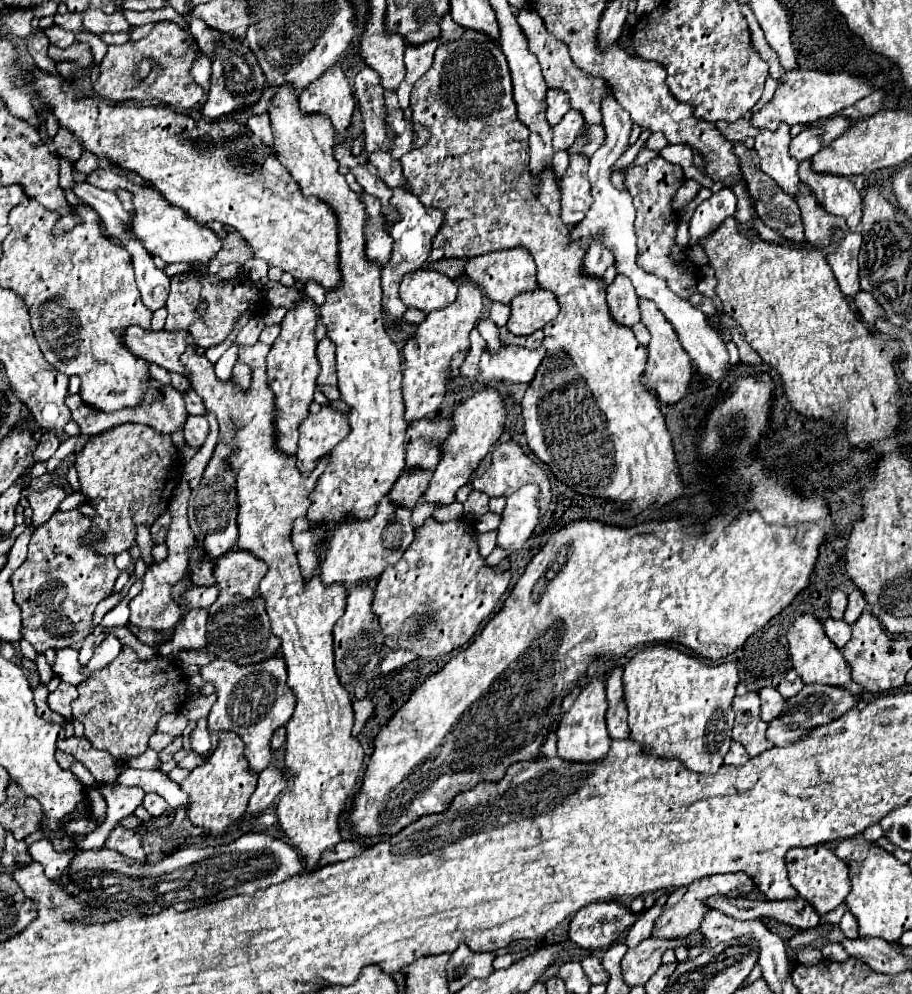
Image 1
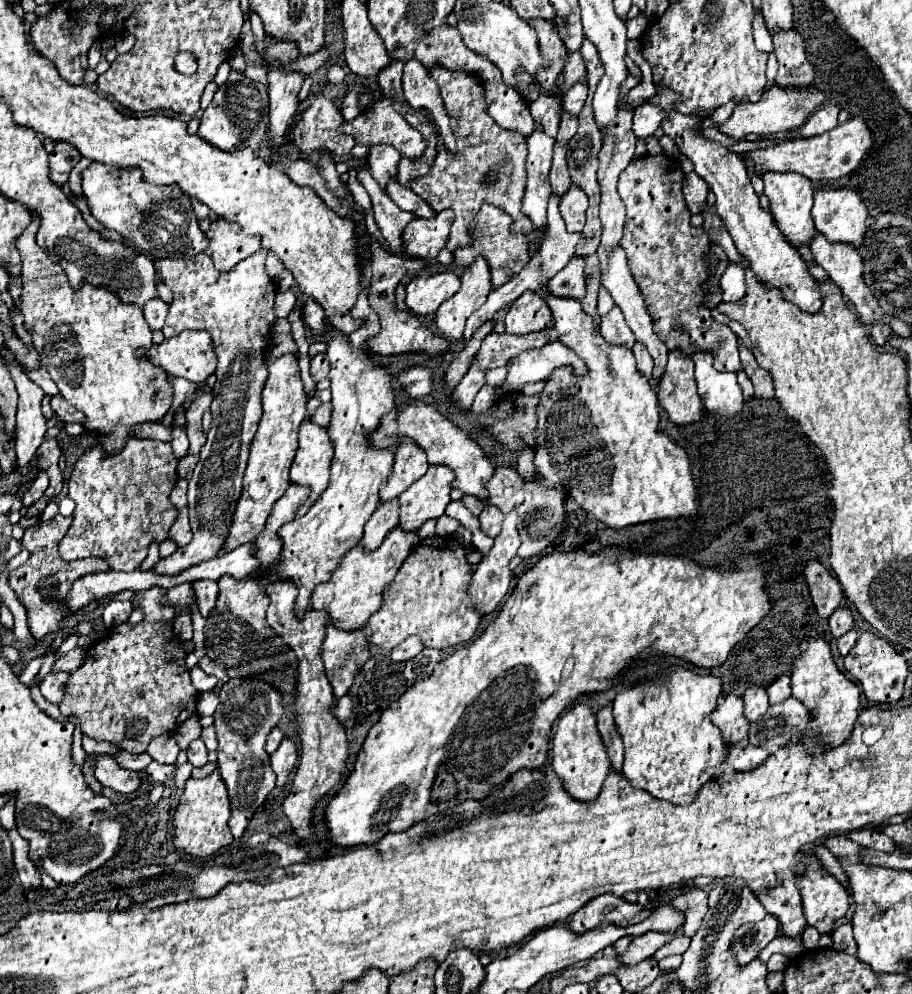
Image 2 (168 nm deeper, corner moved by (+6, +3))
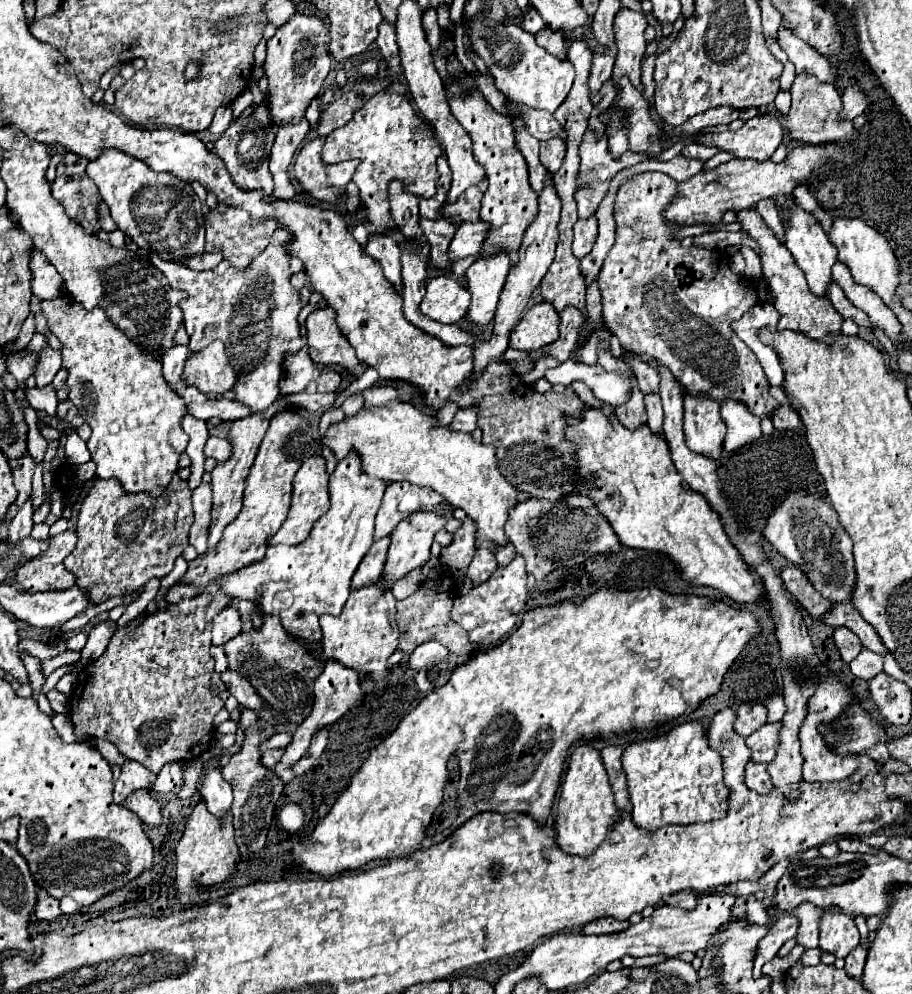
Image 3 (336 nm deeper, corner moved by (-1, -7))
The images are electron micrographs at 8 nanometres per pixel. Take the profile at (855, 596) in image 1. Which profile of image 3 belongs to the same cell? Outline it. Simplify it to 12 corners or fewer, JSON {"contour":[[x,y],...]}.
{"contour":[[835,628],[835,646],[849,664],[859,652],[859,638],[849,628]]}

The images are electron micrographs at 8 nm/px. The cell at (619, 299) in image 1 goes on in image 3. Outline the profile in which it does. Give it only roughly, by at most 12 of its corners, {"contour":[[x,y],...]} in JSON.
{"contour":[[623,350],[623,362],[635,372],[643,394],[659,390],[655,368],[635,352]]}

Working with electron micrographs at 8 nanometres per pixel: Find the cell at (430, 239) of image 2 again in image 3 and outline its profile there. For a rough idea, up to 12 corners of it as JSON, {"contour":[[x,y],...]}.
{"contour":[[463,222],[447,248],[449,262],[481,251],[487,224]]}

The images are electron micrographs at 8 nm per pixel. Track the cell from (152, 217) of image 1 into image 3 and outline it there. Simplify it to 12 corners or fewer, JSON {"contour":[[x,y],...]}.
{"contour":[[115,148],[89,162],[117,228],[161,260],[203,252],[191,184]]}

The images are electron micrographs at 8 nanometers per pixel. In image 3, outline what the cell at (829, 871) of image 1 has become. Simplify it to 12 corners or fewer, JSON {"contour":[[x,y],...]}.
{"contour":[[823,912],[819,948],[845,958],[859,930],[843,912]]}

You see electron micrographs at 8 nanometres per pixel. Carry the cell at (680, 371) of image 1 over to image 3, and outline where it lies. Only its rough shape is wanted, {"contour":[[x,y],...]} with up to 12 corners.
{"contour":[[683,394],[683,432],[693,452],[721,456],[725,424],[707,394]]}

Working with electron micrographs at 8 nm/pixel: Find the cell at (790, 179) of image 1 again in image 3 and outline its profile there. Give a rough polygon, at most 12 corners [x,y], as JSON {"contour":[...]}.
{"contour":[[795,200],[779,210],[785,246],[823,296],[835,244]]}

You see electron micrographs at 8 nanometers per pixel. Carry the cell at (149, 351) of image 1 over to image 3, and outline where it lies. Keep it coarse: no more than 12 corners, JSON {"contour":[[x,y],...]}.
{"contour":[[223,342],[193,352],[183,380],[199,392],[223,394],[235,372]]}

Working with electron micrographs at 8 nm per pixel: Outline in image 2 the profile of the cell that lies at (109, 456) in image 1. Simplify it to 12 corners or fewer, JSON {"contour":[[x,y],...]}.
{"contour":[[172,446],[76,462],[62,560],[138,570],[176,522]]}

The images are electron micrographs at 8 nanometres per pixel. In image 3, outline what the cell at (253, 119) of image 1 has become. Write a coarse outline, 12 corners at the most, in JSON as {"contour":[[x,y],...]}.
{"contour":[[389,232],[371,234],[367,256],[383,264],[385,278],[401,292],[397,240]]}

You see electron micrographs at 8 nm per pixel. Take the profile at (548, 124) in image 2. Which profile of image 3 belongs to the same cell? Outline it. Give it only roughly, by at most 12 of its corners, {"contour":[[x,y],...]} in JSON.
{"contour":[[555,136],[541,142],[541,162],[551,172],[559,170],[565,140]]}

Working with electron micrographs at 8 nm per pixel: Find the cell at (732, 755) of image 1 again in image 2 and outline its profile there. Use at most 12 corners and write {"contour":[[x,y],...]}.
{"contour":[[758,746],[730,750],[726,764],[754,770],[772,754]]}

